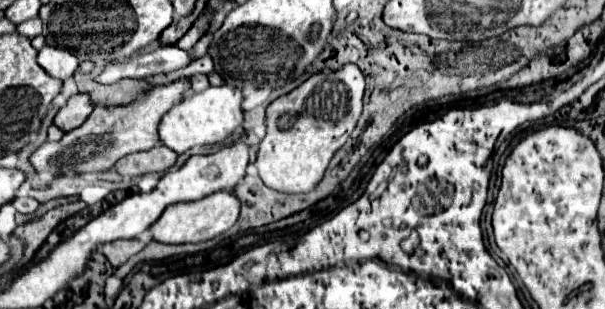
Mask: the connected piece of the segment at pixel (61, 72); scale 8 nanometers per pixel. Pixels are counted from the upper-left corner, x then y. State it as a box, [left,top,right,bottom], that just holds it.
[36,45,78,81]

